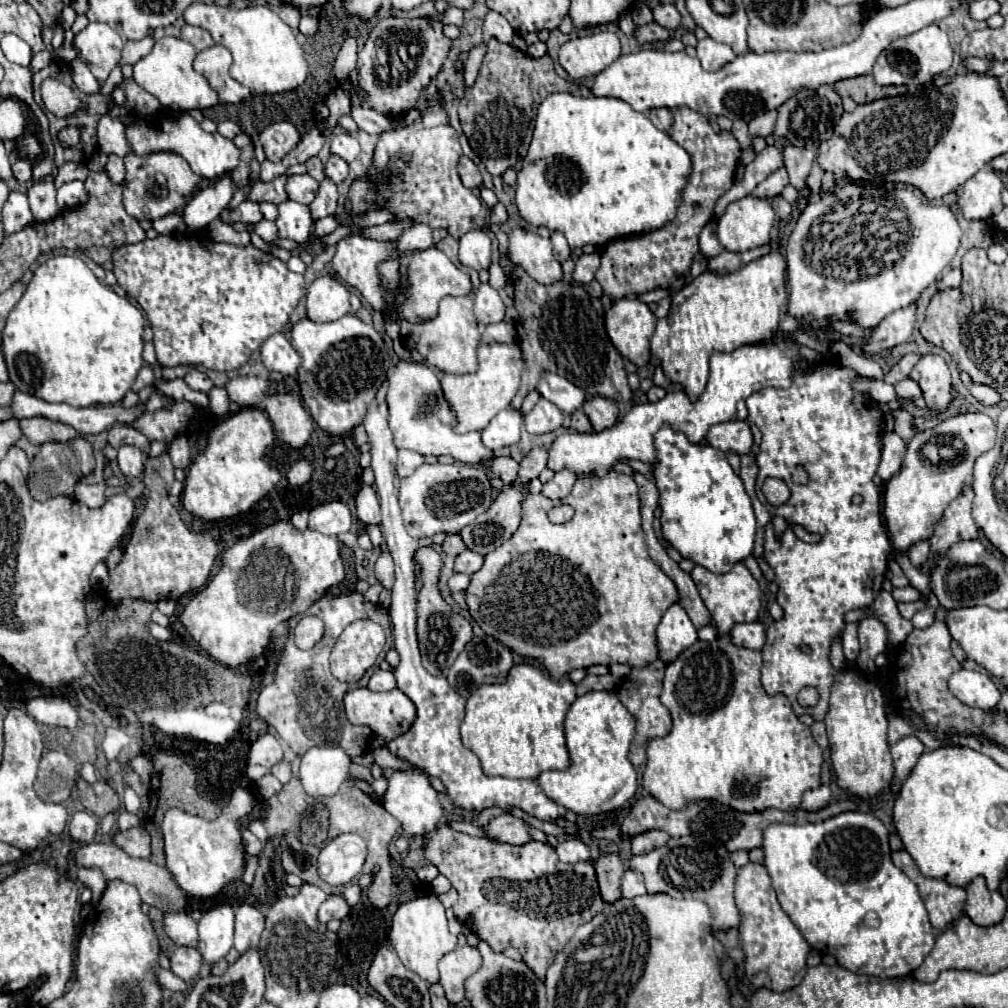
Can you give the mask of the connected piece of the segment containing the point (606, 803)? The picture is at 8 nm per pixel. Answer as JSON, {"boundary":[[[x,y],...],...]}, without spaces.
{"boundary":[[[589,691],[583,697],[577,697],[565,719],[571,767],[565,771],[541,773],[537,779],[539,787],[549,799],[577,815],[597,815],[601,811],[619,809],[637,791],[637,773],[627,759],[633,735],[635,717],[619,701],[617,691]]]}

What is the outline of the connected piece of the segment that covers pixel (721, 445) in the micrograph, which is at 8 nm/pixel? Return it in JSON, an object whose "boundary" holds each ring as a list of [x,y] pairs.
{"boundary":[[[727,421],[727,423],[713,425],[705,441],[723,453],[747,455],[753,445],[753,435],[749,431],[747,421]]]}

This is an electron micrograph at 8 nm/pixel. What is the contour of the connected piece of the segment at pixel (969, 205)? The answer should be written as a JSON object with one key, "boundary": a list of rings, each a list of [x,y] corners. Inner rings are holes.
{"boundary":[[[991,169],[977,171],[961,187],[961,195],[957,199],[959,213],[965,219],[979,219],[979,221],[991,219],[1003,209],[1001,189],[1003,189],[1003,181]]]}

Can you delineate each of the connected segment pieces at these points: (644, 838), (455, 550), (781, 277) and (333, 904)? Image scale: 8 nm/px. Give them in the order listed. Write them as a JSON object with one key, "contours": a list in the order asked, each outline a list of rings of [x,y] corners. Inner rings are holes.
{"contours":[[[[653,829],[653,831],[647,831],[647,833],[633,837],[631,851],[633,851],[633,855],[643,855],[645,851],[653,851],[657,847],[663,847],[667,841],[669,841],[669,835],[665,831]]],[[[449,535],[449,537],[445,537],[445,541],[441,543],[441,549],[443,549],[443,553],[447,553],[447,555],[451,555],[451,557],[457,557],[457,555],[465,549],[465,545],[463,545],[463,541],[461,541],[459,535]]],[[[773,251],[723,277],[705,271],[673,295],[669,315],[657,321],[651,353],[659,357],[665,377],[671,383],[683,385],[689,399],[697,401],[705,391],[709,357],[713,353],[731,353],[743,345],[765,343],[773,337],[781,305],[787,303],[785,267],[787,263],[781,253]]],[[[331,895],[317,911],[317,919],[319,923],[327,923],[331,919],[343,919],[347,913],[351,911],[351,907],[345,903],[345,899],[341,895]]]]}

